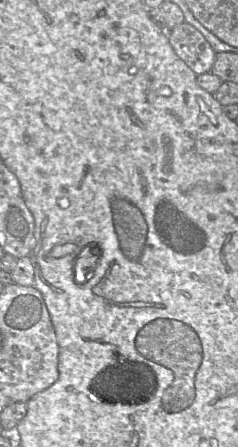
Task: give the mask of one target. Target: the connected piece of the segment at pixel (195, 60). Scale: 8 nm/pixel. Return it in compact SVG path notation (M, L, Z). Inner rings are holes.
M185 21L167 32L174 52L196 75L212 70L216 52L200 31Z

